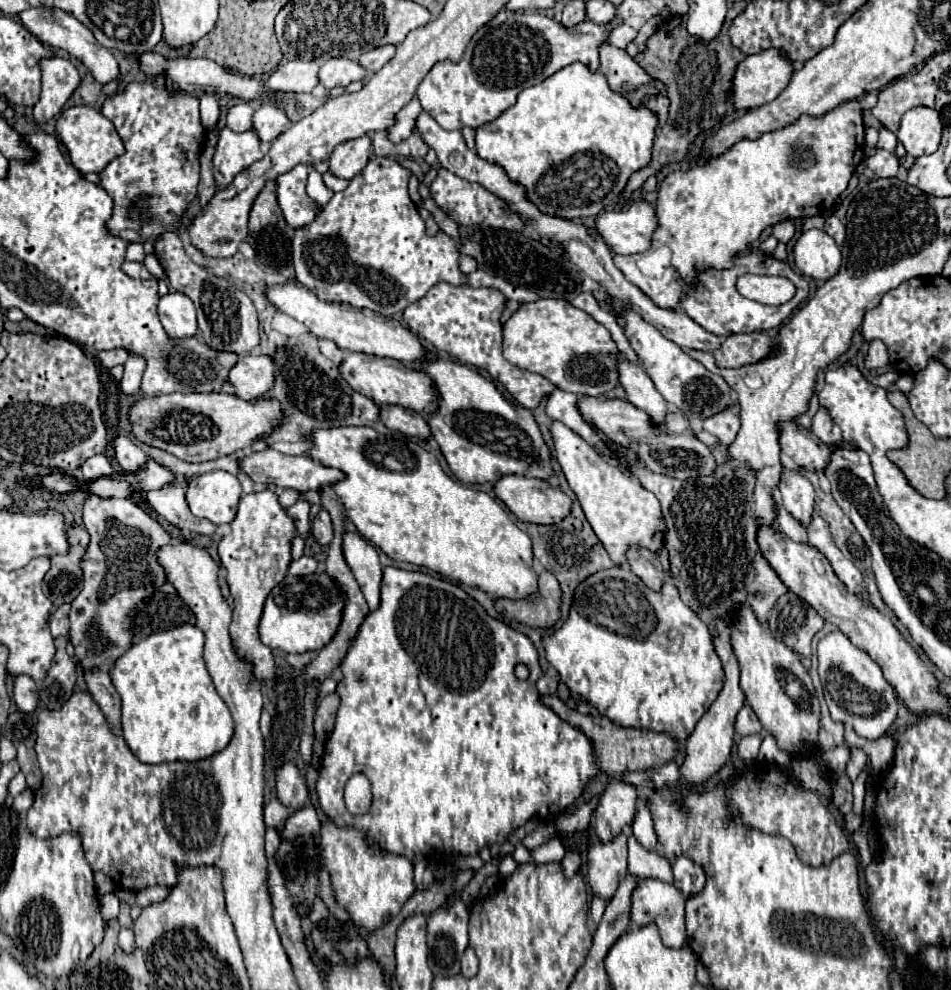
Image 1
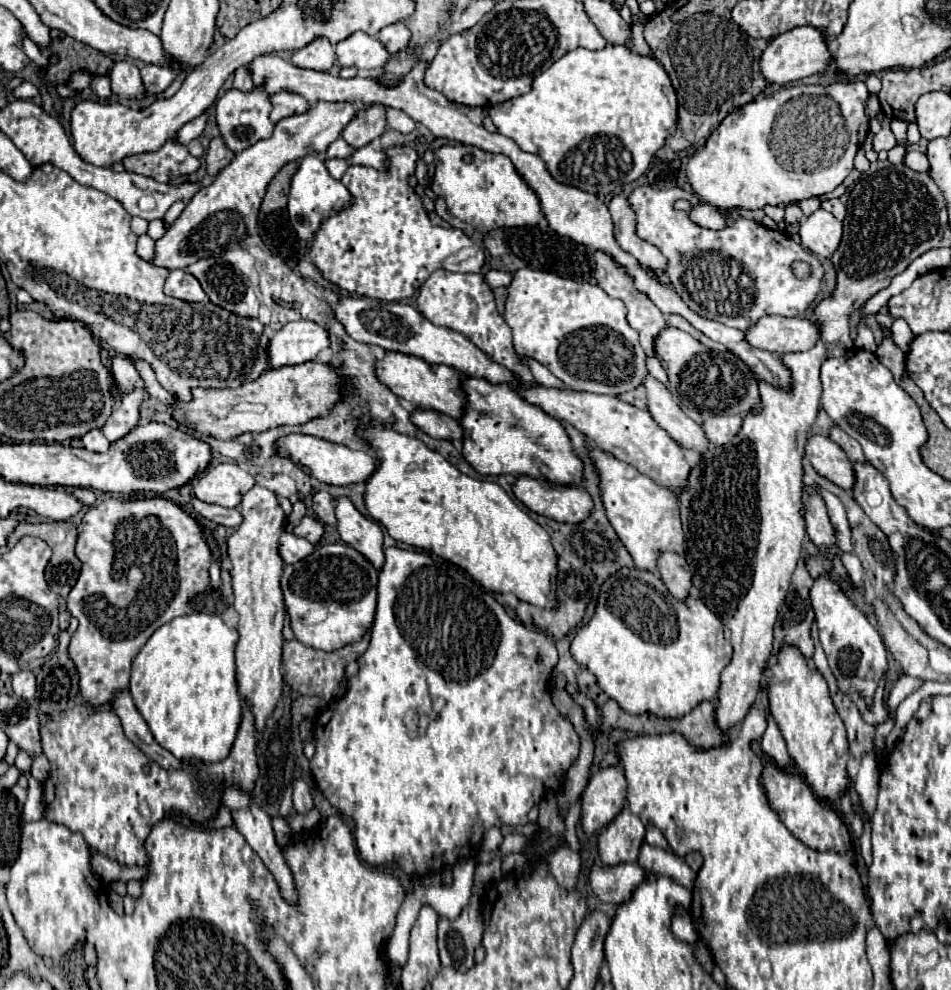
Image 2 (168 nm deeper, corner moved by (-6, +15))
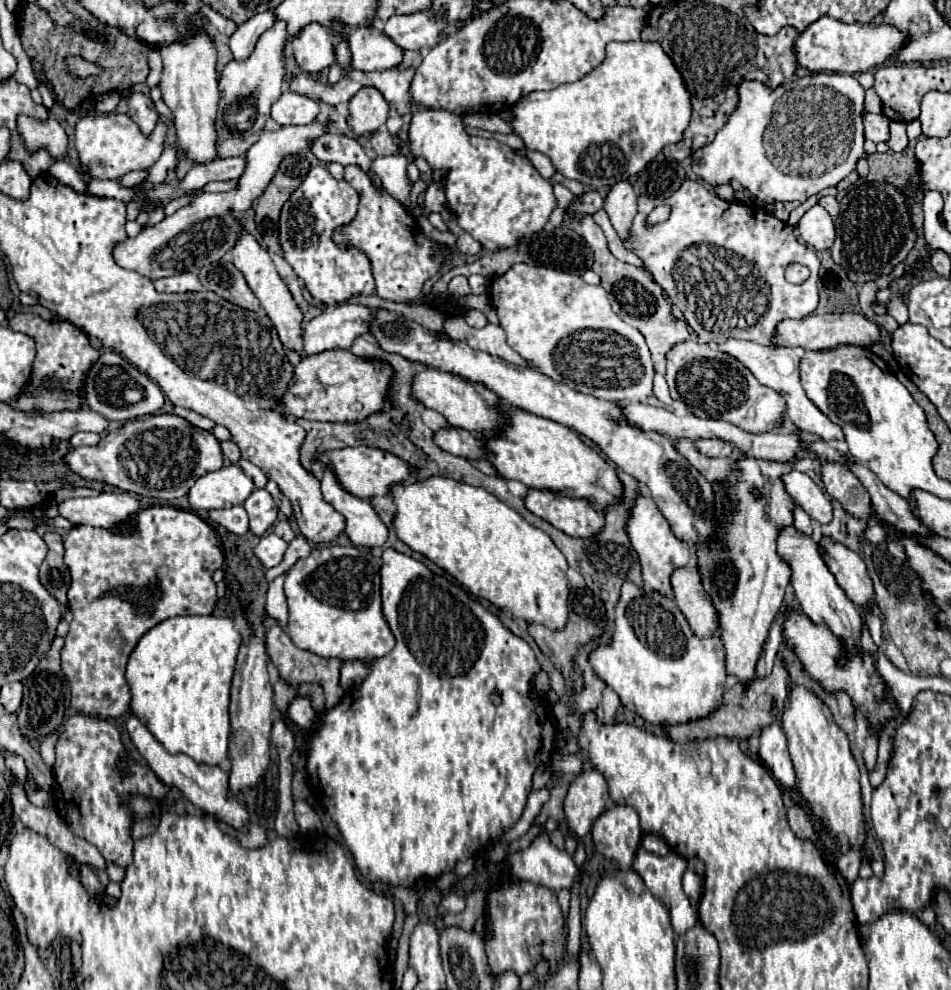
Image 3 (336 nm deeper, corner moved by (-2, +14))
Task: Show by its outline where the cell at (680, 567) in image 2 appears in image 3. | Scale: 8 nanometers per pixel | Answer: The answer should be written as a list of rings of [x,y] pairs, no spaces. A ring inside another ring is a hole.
[[[690,567],[674,569],[674,573],[670,575],[670,583],[674,601],[682,615],[688,619],[692,631],[698,637],[712,635],[718,629],[718,615],[700,583],[698,571]]]

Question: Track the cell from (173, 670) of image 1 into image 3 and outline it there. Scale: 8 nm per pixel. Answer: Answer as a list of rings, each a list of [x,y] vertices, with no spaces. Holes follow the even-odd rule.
[[[172,617],[152,627],[136,645],[128,659],[126,681],[132,691],[132,713],[150,729],[168,753],[184,753],[196,763],[218,765],[228,757],[228,703],[236,653],[242,643],[234,621],[228,617]]]

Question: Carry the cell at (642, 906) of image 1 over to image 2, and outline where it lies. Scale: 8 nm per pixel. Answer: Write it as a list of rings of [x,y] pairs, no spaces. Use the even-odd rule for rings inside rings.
[[[616,864],[616,866],[594,866],[590,872],[592,892],[608,904],[626,902],[634,888],[646,880],[644,868],[638,864]]]

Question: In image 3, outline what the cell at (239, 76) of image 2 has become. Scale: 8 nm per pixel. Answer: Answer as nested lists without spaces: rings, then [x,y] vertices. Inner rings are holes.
[[[272,11],[254,15],[252,19],[248,19],[246,23],[242,23],[234,35],[230,37],[230,49],[234,53],[236,61],[244,61],[246,57],[250,57],[250,53],[254,51],[254,45],[258,41],[258,37],[270,29],[274,25],[274,15]]]

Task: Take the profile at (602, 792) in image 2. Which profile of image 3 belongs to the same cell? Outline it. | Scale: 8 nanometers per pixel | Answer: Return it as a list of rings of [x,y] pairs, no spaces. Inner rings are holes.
[[[586,767],[582,775],[578,775],[570,783],[570,791],[564,801],[566,821],[568,827],[574,831],[576,837],[584,837],[590,833],[598,813],[608,809],[610,805],[608,783],[594,767]]]

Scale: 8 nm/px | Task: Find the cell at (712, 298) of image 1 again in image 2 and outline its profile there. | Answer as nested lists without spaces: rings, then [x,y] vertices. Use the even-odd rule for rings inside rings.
[[[638,186],[632,192],[630,204],[638,216],[638,236],[656,248],[668,258],[666,274],[676,290],[676,294],[684,300],[684,304],[694,310],[698,316],[722,322],[726,326],[738,328],[738,330],[748,330],[754,326],[762,316],[766,314],[780,314],[780,316],[800,316],[808,310],[808,306],[816,300],[820,282],[822,282],[822,264],[820,260],[810,252],[804,250],[798,242],[788,238],[780,230],[770,230],[762,224],[756,224],[754,220],[746,220],[742,216],[736,216],[734,222],[726,224],[722,230],[708,230],[690,220],[688,212],[678,212],[672,208],[676,200],[690,200],[692,204],[698,202],[696,194],[684,188],[670,188],[670,190],[654,190],[650,186]],[[794,260],[806,260],[812,264],[812,276],[808,280],[798,280],[794,278],[790,264]]]

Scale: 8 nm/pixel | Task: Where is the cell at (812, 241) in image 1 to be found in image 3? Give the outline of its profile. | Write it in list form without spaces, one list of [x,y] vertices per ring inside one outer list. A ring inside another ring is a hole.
[[[814,205],[810,211],[806,211],[806,215],[798,221],[796,227],[804,243],[814,247],[816,251],[830,249],[830,245],[834,243],[836,237],[834,221],[828,215],[828,211],[820,205]]]

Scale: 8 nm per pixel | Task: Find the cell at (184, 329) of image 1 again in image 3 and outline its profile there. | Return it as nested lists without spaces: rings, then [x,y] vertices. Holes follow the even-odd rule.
[[[180,273],[174,277],[164,277],[154,281],[156,291],[160,293],[186,293],[186,291],[202,291],[202,285],[194,273]]]

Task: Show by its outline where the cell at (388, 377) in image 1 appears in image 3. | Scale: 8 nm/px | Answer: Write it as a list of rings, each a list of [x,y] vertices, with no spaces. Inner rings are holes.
[[[426,367],[420,373],[416,373],[414,381],[412,381],[412,397],[414,397],[414,401],[422,403],[424,407],[438,411],[448,421],[448,425],[460,427],[466,431],[474,431],[484,437],[494,435],[500,429],[500,425],[504,423],[504,415],[496,407],[498,397],[492,391],[488,391],[482,383],[470,383],[458,375],[452,375],[452,373],[446,373],[440,369]]]

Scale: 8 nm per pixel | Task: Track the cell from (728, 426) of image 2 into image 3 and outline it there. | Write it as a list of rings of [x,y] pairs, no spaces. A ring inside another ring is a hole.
[[[718,437],[696,441],[696,447],[708,457],[730,457],[734,453],[734,447],[728,441],[718,441]]]

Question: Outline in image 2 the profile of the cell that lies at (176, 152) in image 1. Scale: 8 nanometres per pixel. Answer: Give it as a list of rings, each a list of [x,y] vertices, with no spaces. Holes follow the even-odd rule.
[[[170,138],[158,152],[128,156],[126,160],[122,160],[122,164],[128,172],[138,172],[158,182],[170,182],[172,178],[196,172],[200,160],[190,156],[186,146]]]

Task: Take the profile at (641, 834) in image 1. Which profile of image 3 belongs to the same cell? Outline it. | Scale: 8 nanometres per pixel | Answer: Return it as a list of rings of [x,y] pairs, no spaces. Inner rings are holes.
[[[652,833],[642,837],[642,847],[650,853],[656,853],[656,855],[668,855],[670,853],[670,847],[666,845],[666,841],[662,841],[662,837],[652,835]]]

